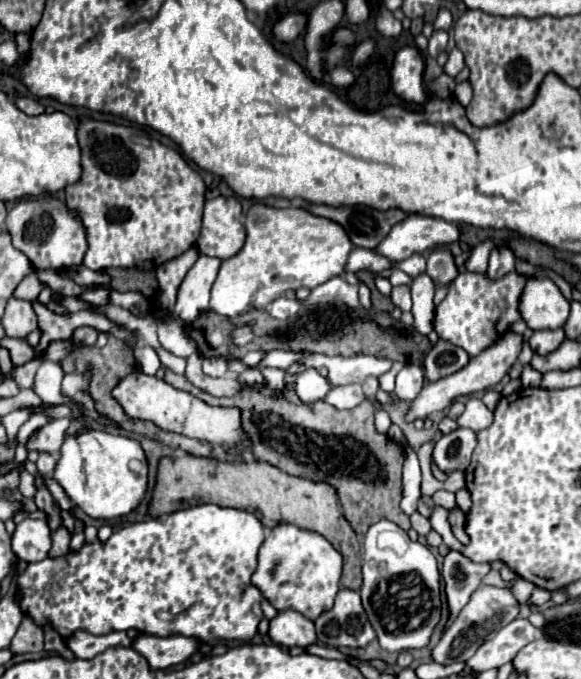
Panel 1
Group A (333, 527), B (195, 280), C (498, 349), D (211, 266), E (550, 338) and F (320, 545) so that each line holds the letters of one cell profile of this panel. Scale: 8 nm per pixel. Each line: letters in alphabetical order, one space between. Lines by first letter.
A
B D
C
E
F

